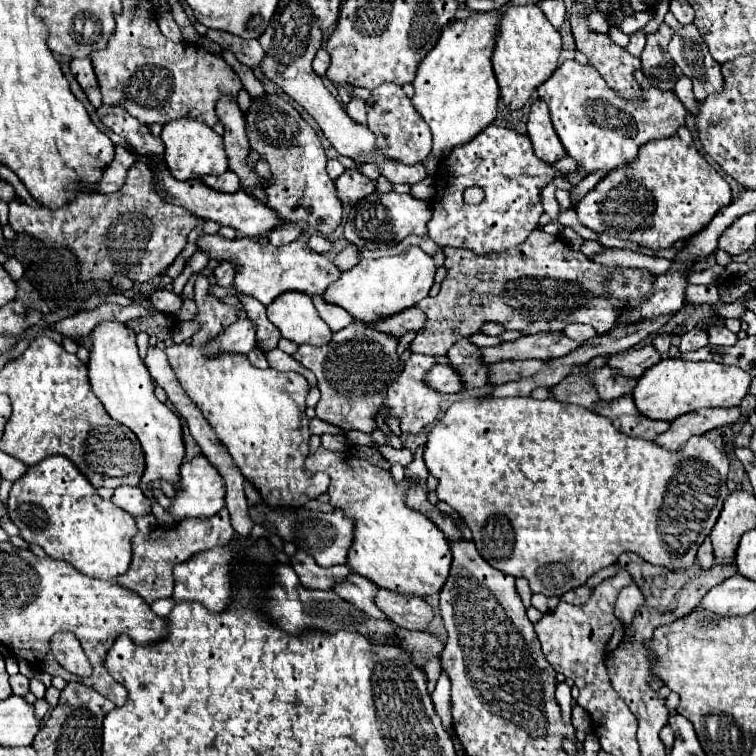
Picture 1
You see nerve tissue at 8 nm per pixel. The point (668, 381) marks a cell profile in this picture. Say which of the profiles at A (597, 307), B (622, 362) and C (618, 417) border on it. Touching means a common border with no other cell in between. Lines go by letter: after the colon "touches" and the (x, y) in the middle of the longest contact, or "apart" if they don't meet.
A: apart
B: touches (649, 367)
C: touches (643, 413)

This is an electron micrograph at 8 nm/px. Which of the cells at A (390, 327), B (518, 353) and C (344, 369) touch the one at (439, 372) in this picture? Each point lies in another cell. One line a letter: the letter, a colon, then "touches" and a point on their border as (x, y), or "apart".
A: apart
B: apart
C: apart

